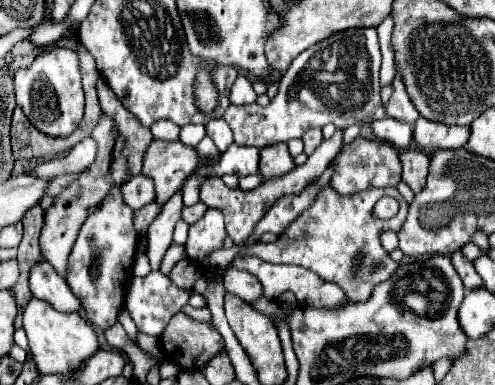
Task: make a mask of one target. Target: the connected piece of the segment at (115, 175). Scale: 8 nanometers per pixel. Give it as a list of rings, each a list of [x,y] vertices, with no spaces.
[[[101,114],[97,126],[91,132],[91,138],[97,142],[95,162],[91,166],[87,166],[83,172],[79,172],[79,176],[67,188],[63,188],[63,192],[45,210],[45,222],[43,222],[43,228],[41,228],[39,244],[41,244],[43,258],[55,268],[55,272],[59,276],[65,276],[65,272],[67,272],[69,252],[71,252],[71,248],[77,240],[77,232],[79,232],[81,224],[85,222],[89,208],[99,206],[105,200],[105,196],[111,192],[111,188],[119,188],[127,180],[131,180],[129,164],[127,164],[127,158],[123,156],[125,138],[119,132],[117,122],[113,118],[109,118],[107,114]]]

